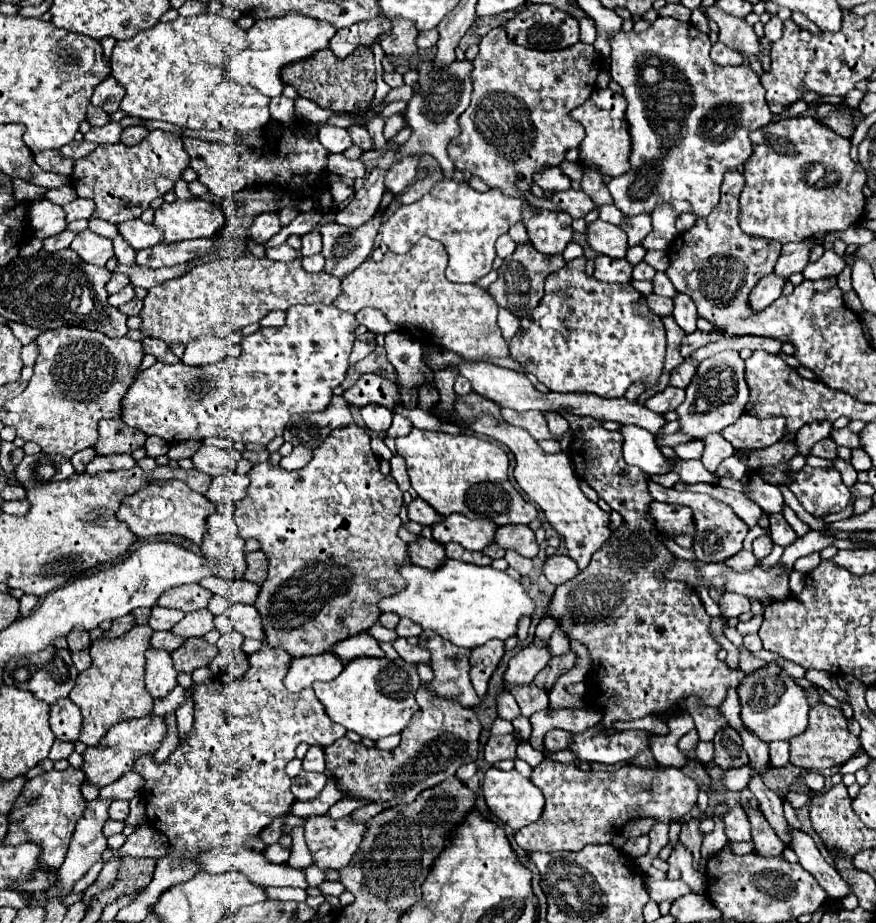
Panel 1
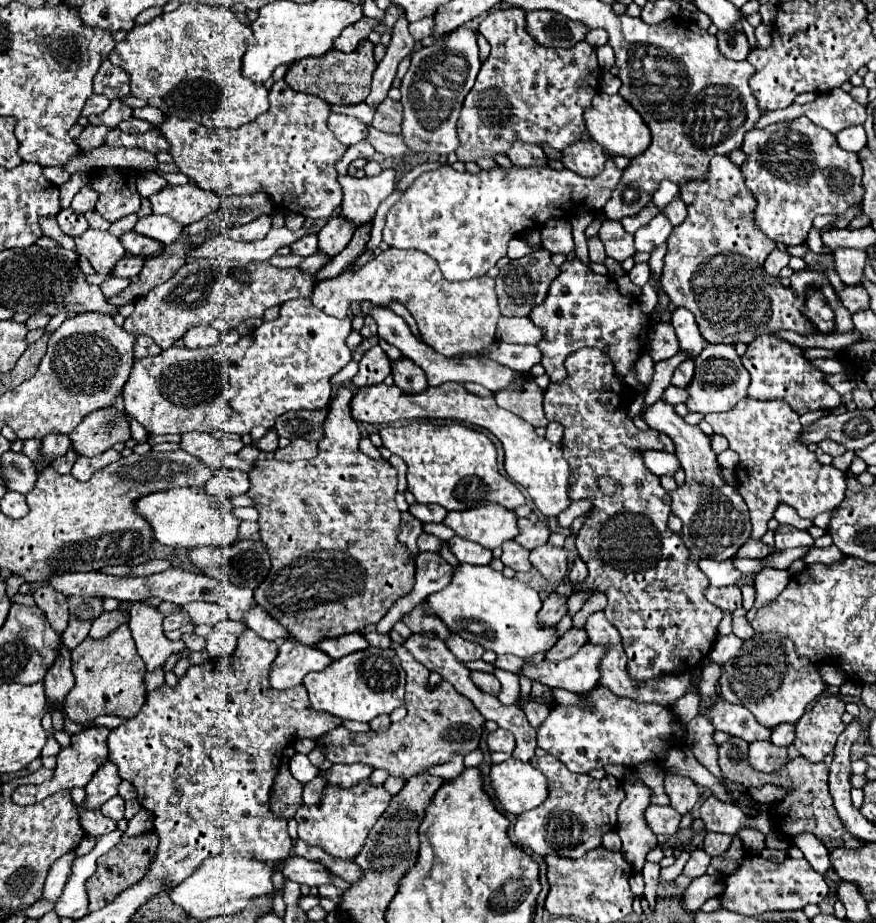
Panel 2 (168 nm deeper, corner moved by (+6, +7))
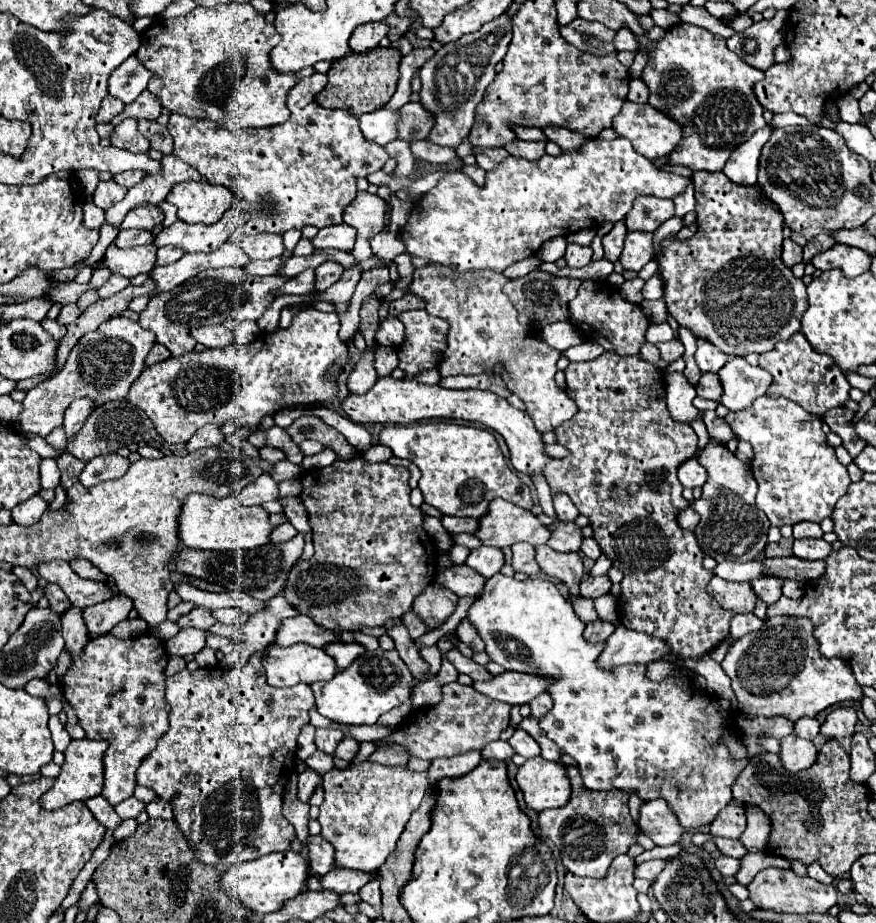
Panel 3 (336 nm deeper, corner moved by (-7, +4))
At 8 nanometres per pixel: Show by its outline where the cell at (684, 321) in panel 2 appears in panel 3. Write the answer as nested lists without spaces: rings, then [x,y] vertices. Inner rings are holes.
[[[698,340],[698,350],[694,358],[702,372],[712,372],[712,374],[718,374],[720,368],[728,362],[728,356],[718,352],[718,348],[714,348],[712,344],[706,344],[706,340]]]

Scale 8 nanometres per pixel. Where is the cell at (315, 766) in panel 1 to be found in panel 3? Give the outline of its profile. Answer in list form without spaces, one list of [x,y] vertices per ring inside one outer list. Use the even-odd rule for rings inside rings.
[[[306,768],[302,774],[300,774],[300,782],[298,782],[298,800],[302,802],[310,802],[316,786],[318,786],[318,780],[322,780],[322,776],[310,768]]]

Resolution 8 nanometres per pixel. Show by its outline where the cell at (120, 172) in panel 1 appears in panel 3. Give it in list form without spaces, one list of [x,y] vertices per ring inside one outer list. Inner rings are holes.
[[[138,206],[134,210],[130,210],[126,214],[126,218],[122,220],[122,228],[128,230],[128,228],[140,228],[140,230],[152,230],[154,226],[162,224],[164,220],[164,212],[158,208],[158,206]]]

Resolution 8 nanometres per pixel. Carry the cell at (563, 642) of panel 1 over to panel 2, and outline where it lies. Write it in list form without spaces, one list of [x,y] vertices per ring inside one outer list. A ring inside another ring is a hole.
[[[589,592],[573,593],[573,595],[571,595],[567,601],[567,614],[573,617],[583,607],[589,597]]]

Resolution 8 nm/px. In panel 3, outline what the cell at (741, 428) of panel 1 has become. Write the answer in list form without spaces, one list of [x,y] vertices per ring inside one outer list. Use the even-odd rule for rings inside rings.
[[[760,396],[750,408],[728,412],[726,422],[740,440],[750,442],[754,448],[750,466],[758,482],[756,506],[768,516],[772,526],[794,526],[804,520],[822,522],[832,514],[834,504],[850,486],[850,476],[828,444],[818,416],[808,414],[788,398]]]

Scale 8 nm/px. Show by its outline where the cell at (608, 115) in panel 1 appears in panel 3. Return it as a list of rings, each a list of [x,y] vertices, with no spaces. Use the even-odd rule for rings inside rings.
[[[626,102],[622,106],[622,112],[614,118],[612,128],[618,132],[618,136],[628,138],[632,142],[632,146],[646,156],[648,160],[656,160],[656,158],[664,158],[668,156],[680,142],[682,138],[682,126],[670,118],[668,114],[652,108],[650,104],[634,104],[634,102]]]

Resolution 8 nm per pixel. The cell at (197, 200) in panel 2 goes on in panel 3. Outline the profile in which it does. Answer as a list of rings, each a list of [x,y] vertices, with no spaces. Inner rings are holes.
[[[180,182],[174,184],[166,202],[178,206],[182,222],[214,224],[232,204],[232,192],[226,186],[212,186],[208,182]]]

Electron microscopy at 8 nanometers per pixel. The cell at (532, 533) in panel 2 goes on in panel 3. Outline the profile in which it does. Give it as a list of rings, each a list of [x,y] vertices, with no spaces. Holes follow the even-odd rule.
[[[556,522],[550,526],[552,536],[548,540],[548,546],[558,552],[578,552],[584,540],[582,528],[578,528],[574,522]]]

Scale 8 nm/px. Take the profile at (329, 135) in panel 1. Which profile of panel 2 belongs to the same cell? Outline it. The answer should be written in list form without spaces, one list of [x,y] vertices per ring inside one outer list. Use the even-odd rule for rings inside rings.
[[[329,115],[327,119],[327,127],[333,131],[335,139],[341,141],[343,145],[353,145],[365,139],[365,129],[367,125],[353,119],[353,117],[345,117],[345,115]]]

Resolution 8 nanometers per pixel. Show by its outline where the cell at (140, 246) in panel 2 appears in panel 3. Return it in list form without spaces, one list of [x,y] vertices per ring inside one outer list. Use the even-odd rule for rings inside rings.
[[[122,230],[118,234],[118,238],[114,240],[114,246],[118,246],[118,248],[130,248],[130,246],[142,246],[142,244],[150,244],[150,242],[154,242],[154,236],[150,232]]]

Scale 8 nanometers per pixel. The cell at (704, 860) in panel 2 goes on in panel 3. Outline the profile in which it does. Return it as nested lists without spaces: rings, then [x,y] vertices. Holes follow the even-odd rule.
[[[720,854],[720,856],[716,858],[716,868],[718,868],[724,876],[736,876],[738,870],[740,870],[740,860]]]

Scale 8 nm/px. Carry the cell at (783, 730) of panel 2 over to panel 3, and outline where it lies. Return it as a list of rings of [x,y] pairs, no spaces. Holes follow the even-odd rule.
[[[800,718],[800,720],[796,720],[794,734],[800,736],[800,738],[812,740],[820,734],[820,722],[816,718]]]

